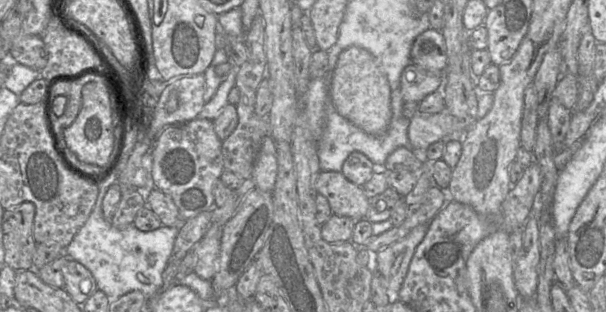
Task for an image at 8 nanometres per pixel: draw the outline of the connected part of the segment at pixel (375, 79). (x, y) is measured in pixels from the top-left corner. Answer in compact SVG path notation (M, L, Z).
M350 46L339 54L331 79L330 98L342 117L368 134L383 134L389 126L392 117L389 82L379 61L364 48Z

